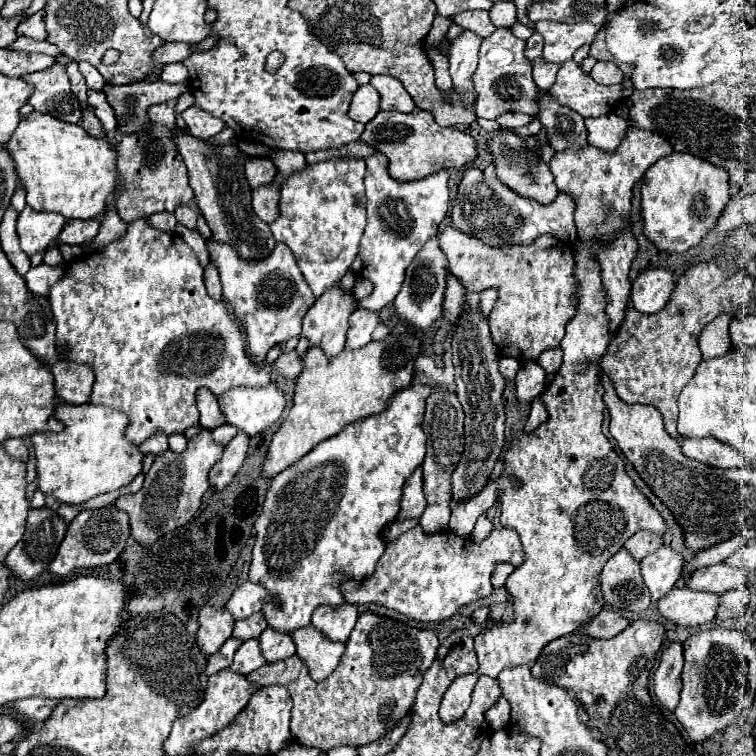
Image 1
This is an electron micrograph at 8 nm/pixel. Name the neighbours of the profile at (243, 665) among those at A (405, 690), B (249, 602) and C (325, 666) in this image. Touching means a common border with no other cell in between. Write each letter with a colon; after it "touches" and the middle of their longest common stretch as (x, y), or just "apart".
A: touches (255, 669)
B: apart
C: apart

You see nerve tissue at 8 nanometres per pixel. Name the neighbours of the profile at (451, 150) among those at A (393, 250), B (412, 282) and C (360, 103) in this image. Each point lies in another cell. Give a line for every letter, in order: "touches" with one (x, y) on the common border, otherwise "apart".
A: touches (406, 180)
B: apart
C: touches (371, 119)

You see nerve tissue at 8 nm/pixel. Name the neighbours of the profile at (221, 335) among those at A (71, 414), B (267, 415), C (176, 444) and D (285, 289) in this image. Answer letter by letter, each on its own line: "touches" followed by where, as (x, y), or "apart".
A: touches (123, 414)
B: touches (243, 386)
C: touches (175, 432)
D: touches (242, 333)

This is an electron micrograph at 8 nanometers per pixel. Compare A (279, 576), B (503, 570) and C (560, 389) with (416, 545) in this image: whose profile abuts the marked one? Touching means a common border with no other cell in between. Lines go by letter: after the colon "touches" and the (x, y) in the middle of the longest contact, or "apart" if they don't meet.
A: touches (364, 580)
B: touches (493, 570)
C: touches (520, 543)

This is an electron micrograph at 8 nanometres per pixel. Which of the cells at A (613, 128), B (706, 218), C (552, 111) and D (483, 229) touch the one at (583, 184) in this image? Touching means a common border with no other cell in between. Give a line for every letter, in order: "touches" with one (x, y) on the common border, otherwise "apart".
A: touches (615, 149)
B: touches (654, 163)
C: touches (574, 147)
D: touches (574, 211)

